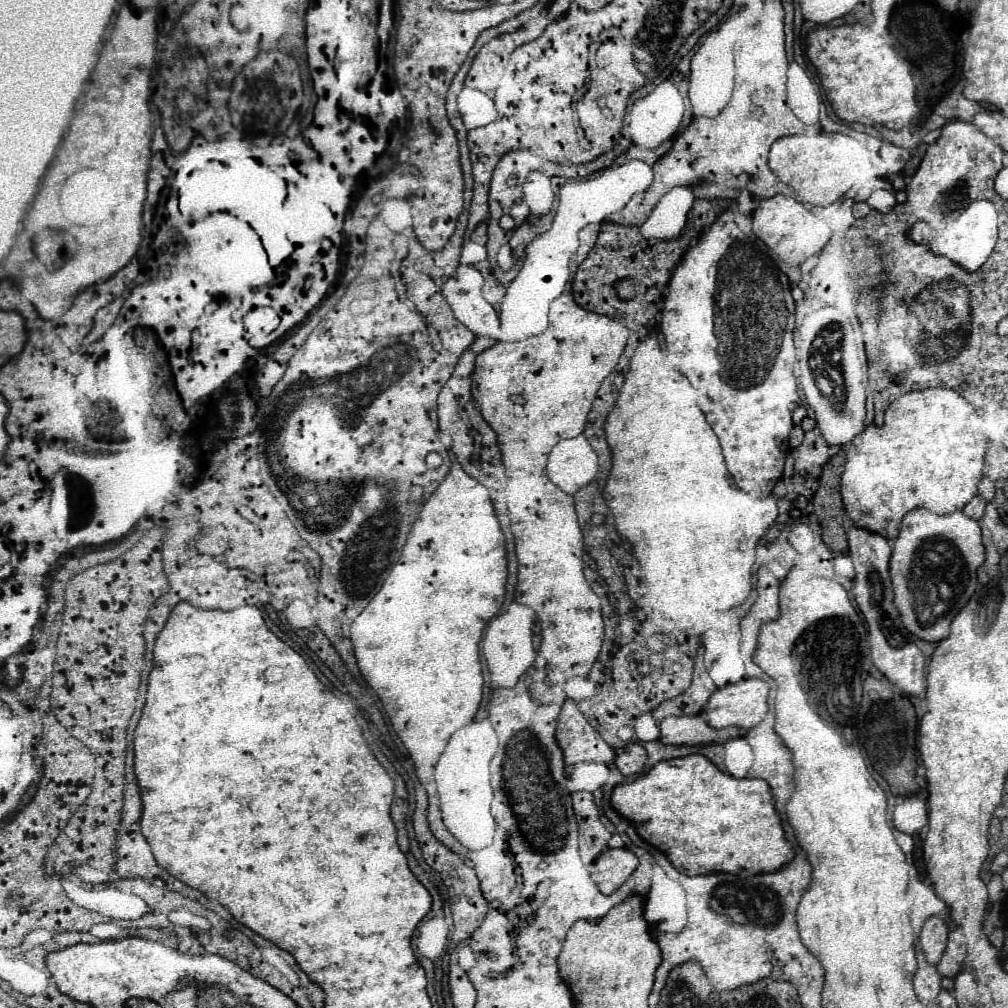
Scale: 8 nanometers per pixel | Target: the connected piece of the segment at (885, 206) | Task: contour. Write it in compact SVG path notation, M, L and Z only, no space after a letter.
M875 191L871 197L869 197L869 207L877 209L877 211L891 211L891 207L895 205L895 195L891 191Z

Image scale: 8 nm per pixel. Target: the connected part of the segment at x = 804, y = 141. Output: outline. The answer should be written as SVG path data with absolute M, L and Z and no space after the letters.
M809 127L803 133L779 137L771 145L769 165L783 183L791 185L803 197L803 201L811 205L829 205L851 189L861 171L869 167L869 151L861 141L845 133Z

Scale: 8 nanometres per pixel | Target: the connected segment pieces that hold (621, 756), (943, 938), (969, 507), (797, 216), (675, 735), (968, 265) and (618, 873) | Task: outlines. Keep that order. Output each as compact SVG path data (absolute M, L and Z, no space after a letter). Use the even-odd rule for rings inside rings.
M629 741L623 745L623 751L617 753L615 757L615 765L621 769L623 775L631 775L635 771L639 771L645 763L645 757L647 757L647 751L641 743L635 743L635 741Z
M931 915L919 933L919 943L925 951L925 957L929 959L929 963L937 965L943 951L947 949L947 941L949 941L949 927L945 925L943 917L939 915Z
M975 495L975 497L963 507L963 513L969 515L969 517L973 517L973 519L979 519L979 517L983 515L985 505L987 505L987 501L985 501L981 495Z
M773 195L759 201L759 207L753 211L753 231L785 261L799 265L803 259L821 251L829 241L829 229L823 225L809 207L787 195Z
M699 715L665 717L661 723L661 743L667 745L707 745L725 743L737 737L737 729L713 729Z
M977 199L977 201L971 201L953 221L931 229L931 239L927 243L929 243L931 253L949 259L953 265L965 269L967 273L973 273L979 267L983 267L983 263L993 251L995 241L997 241L997 209L991 201ZM957 251L963 251L963 257Z
M605 849L591 867L591 877L603 895L617 891L637 871L639 859L627 849Z

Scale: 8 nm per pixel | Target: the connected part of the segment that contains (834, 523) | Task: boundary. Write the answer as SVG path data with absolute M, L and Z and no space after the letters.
M839 447L839 451L823 465L819 475L819 489L813 493L811 509L819 519L821 537L825 545L833 551L845 551L847 549L847 537L845 537L845 509L839 495L839 477L845 467L845 449Z

